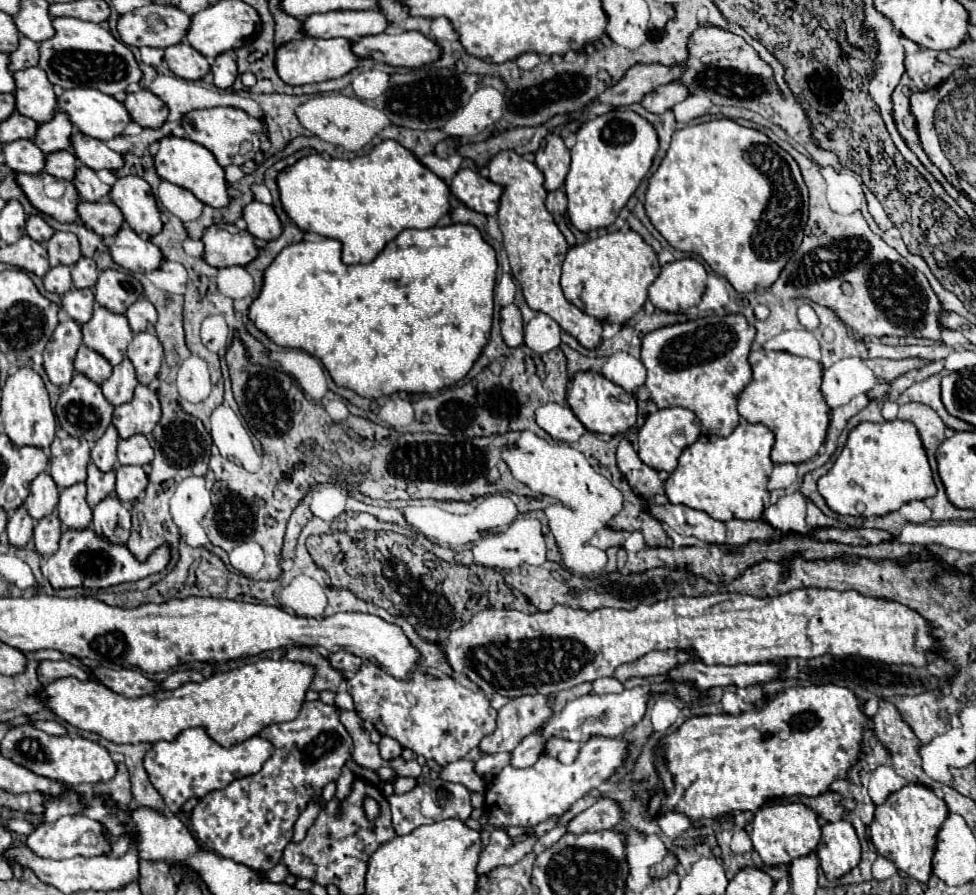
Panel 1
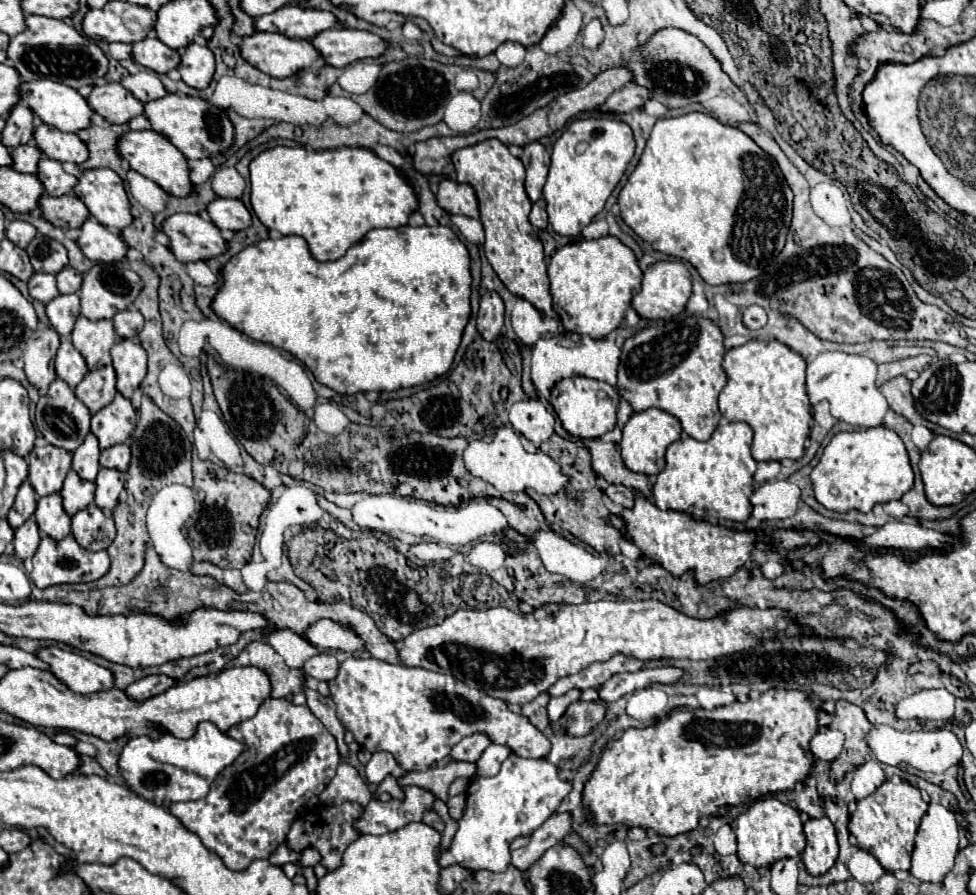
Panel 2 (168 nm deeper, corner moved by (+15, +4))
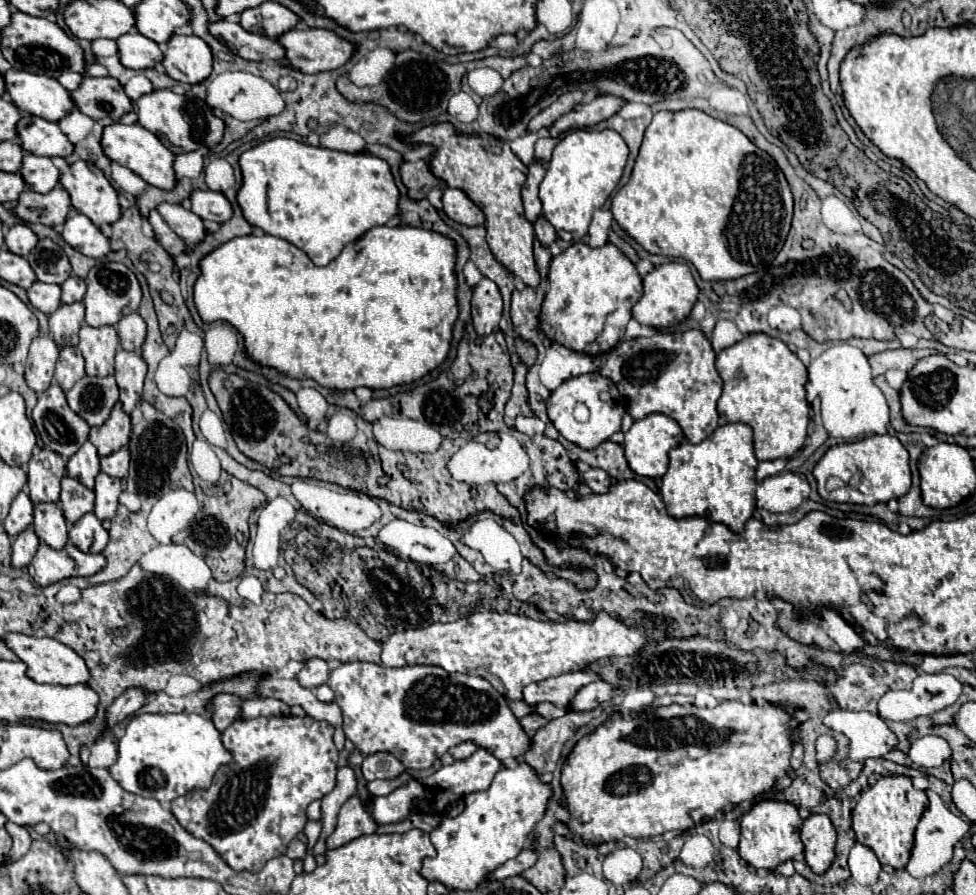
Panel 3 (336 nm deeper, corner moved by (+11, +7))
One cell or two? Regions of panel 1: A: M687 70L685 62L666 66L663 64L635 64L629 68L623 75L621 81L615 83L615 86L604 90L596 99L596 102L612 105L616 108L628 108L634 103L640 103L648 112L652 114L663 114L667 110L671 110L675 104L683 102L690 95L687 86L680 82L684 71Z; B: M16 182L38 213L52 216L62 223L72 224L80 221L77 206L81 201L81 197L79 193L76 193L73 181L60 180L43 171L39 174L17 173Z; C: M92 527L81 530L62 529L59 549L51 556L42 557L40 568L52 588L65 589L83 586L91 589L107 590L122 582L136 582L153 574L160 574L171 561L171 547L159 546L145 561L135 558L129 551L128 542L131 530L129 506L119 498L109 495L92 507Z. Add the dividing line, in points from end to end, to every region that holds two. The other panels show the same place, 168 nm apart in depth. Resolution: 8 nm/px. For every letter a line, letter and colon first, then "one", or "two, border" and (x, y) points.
A: two, border (679, 81), (674, 80), (655, 87), (640, 100), (640, 103)
B: one
C: two, border (92, 526), (92, 529), (97, 534), (109, 541), (125, 544)

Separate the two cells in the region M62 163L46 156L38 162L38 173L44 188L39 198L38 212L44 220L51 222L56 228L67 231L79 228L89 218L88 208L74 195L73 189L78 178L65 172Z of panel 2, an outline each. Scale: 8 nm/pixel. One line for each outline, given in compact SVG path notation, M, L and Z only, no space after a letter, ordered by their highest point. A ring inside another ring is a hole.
M44 155L38 162L38 173L35 176L40 179L44 193L49 196L58 197L71 194L78 183L78 178L65 172L62 167L62 163Z
M43 193L39 198L38 212L44 220L51 222L56 228L67 231L79 228L89 218L88 208L74 195L49 196Z

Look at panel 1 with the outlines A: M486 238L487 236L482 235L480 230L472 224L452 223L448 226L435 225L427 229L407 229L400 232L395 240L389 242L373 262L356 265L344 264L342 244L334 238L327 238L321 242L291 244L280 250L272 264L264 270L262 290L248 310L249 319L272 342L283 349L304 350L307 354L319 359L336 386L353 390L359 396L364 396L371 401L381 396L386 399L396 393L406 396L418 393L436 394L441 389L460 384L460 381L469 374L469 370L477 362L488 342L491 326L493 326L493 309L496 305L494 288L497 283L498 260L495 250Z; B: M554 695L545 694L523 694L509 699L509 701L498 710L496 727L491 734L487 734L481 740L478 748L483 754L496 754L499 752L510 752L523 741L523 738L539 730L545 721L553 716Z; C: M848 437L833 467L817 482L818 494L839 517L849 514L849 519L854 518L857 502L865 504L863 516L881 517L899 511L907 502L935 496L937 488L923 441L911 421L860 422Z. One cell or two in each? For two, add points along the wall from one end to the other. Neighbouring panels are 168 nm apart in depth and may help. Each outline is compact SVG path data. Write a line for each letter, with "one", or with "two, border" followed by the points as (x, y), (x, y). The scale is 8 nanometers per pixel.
A: one
B: one
C: one

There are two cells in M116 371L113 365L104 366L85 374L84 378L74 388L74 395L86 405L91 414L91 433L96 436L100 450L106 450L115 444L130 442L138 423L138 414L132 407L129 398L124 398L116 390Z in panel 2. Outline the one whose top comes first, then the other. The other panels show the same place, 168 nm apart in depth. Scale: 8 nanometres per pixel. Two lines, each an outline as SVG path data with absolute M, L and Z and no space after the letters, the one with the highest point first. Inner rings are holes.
M113 365L104 366L85 374L74 388L74 395L86 405L91 415L108 406L116 397L116 371Z
M116 393L108 406L91 415L91 433L96 436L100 450L115 444L130 442L138 423L138 414L129 398Z

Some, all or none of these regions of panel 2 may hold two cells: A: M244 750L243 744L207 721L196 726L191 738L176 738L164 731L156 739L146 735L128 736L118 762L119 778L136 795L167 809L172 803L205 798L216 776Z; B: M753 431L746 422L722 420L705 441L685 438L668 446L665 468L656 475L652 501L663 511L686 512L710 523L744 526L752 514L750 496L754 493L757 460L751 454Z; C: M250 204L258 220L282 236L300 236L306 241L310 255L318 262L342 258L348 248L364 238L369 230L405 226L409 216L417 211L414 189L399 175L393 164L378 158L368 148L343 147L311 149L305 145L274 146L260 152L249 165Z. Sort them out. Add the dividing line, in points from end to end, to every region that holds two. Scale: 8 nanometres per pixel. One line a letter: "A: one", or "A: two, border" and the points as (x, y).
A: one
B: one
C: one

